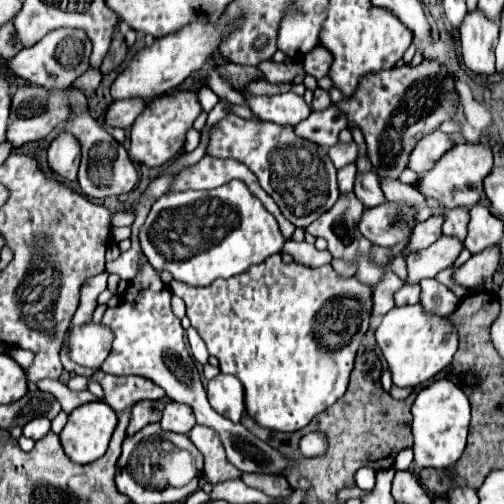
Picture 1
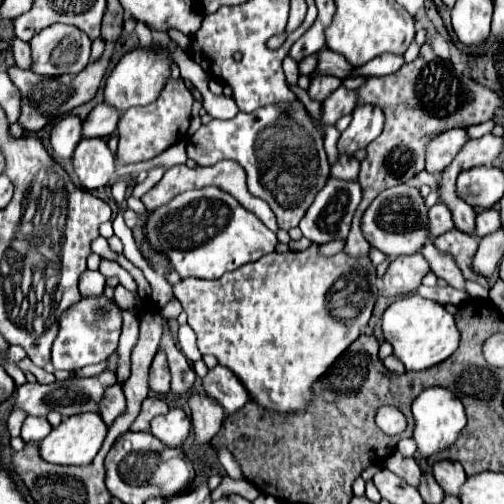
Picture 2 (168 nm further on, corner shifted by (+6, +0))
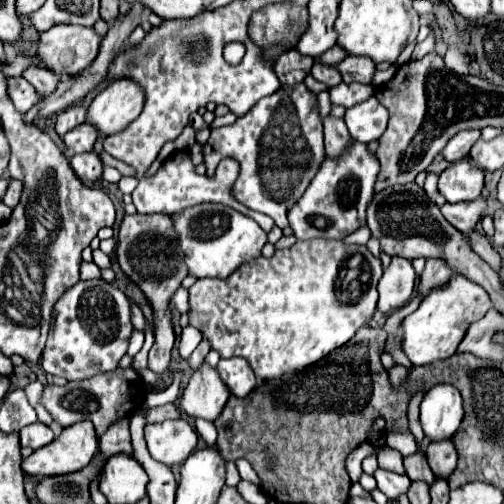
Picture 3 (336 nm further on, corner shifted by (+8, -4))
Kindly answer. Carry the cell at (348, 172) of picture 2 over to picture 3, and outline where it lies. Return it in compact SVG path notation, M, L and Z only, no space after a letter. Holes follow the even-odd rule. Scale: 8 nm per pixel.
M330 116L324 120L324 142L328 158L338 158L352 146L352 136L348 134L344 120L334 120Z

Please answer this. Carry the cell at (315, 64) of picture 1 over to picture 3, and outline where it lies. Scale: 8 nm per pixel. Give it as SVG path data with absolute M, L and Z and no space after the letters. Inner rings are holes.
M346 56L342 62L334 64L334 68L340 72L342 82L362 82L370 84L374 74L374 62L364 56Z

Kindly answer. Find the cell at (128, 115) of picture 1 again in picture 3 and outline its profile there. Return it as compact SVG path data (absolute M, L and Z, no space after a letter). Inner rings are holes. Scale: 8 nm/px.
M84 122L84 124L80 124L76 130L72 130L72 132L68 132L68 134L64 136L64 144L66 144L68 150L80 154L80 152L84 152L84 150L92 150L94 144L96 144L96 140L98 140L98 136L100 136L98 128L96 128L94 124Z

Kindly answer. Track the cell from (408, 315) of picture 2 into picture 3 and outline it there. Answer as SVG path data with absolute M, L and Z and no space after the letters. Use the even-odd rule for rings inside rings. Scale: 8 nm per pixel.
M464 276L452 278L442 288L430 292L422 300L418 310L402 320L404 354L408 356L408 360L414 366L426 366L426 364L450 358L452 354L456 354L456 348L462 342L468 326L472 322L480 320L490 308L492 308L492 302L480 284L476 284Z

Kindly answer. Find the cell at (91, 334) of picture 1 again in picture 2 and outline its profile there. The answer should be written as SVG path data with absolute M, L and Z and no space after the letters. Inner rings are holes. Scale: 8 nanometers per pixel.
M88 296L70 306L60 318L60 330L52 346L52 364L56 370L76 372L88 364L98 364L108 360L118 348L118 338L122 330L122 312L112 298Z

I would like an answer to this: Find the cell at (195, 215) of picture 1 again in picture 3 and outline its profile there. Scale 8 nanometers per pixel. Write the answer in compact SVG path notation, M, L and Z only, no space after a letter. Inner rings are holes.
M196 204L172 216L174 230L178 234L180 248L184 252L184 264L188 266L188 274L196 278L228 278L242 264L252 262L262 256L262 248L268 242L266 232L248 216L224 206L224 204Z

